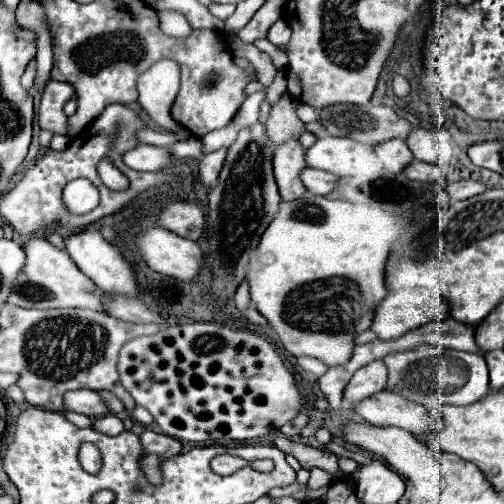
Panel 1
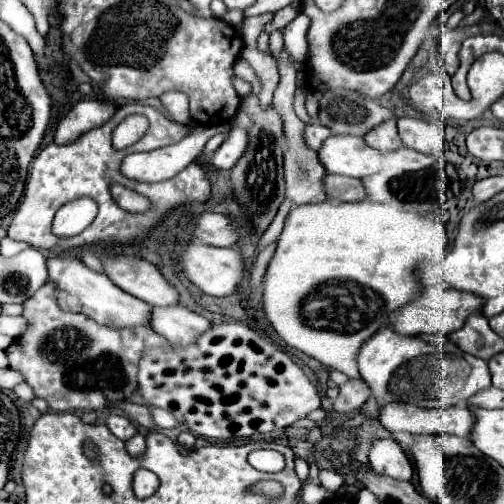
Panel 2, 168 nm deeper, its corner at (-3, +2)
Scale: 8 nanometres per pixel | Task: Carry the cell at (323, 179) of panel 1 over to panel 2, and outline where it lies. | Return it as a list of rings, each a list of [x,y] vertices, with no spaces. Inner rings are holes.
[[[328,174],[324,178],[328,200],[338,202],[360,202],[366,200],[366,190],[358,178],[346,178],[346,176],[334,176]]]

